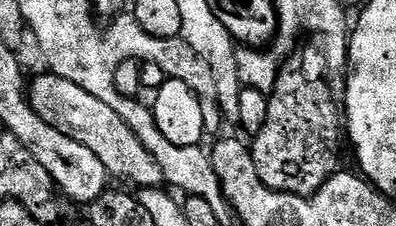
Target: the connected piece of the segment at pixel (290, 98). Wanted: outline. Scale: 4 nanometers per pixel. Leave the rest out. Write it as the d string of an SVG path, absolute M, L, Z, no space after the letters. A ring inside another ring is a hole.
M319 46L308 47L301 55L283 60L277 73L277 83L268 95L266 125L251 140L252 160L258 169L261 183L275 191L291 195L312 195L338 170L340 139L342 143L342 111L329 83L327 59Z

